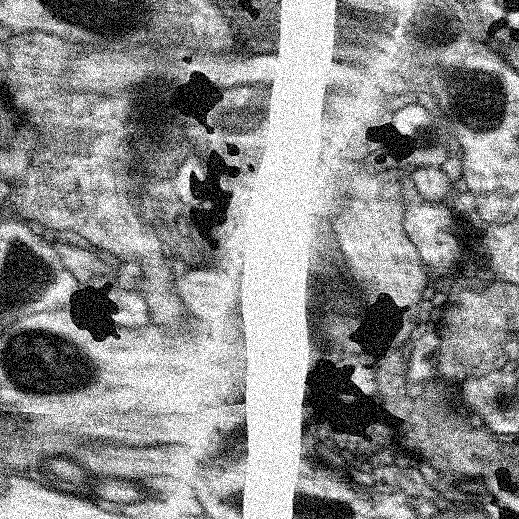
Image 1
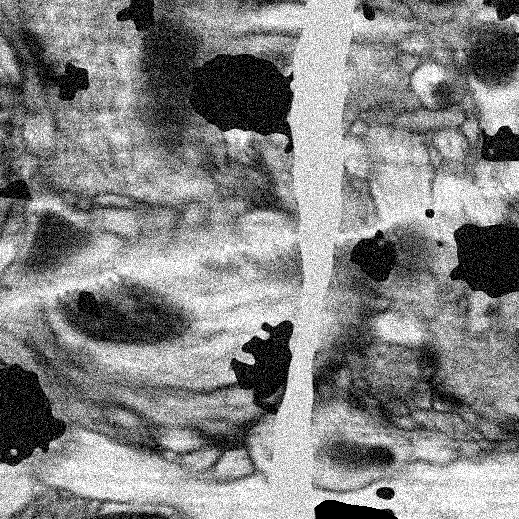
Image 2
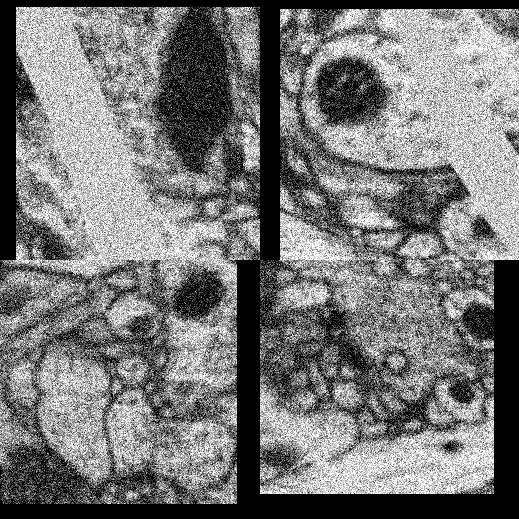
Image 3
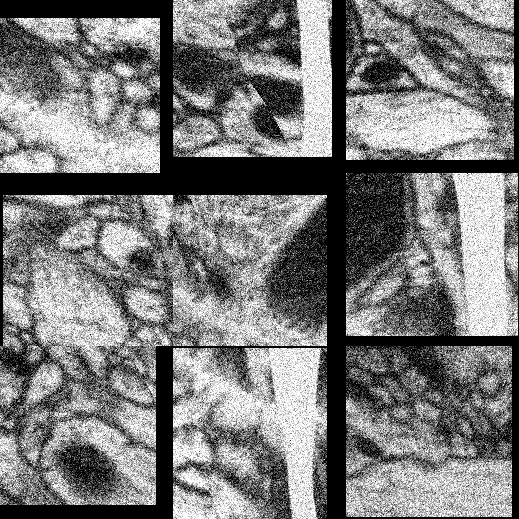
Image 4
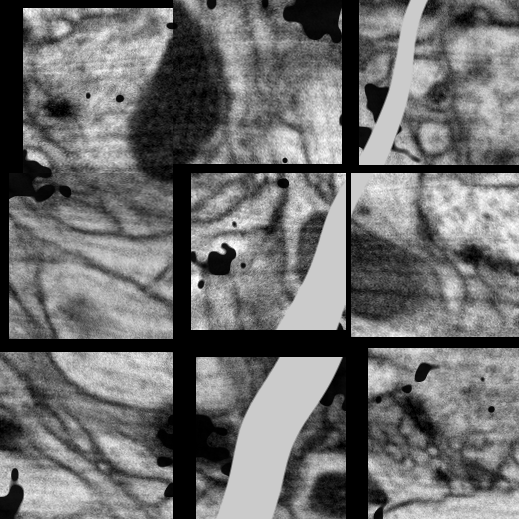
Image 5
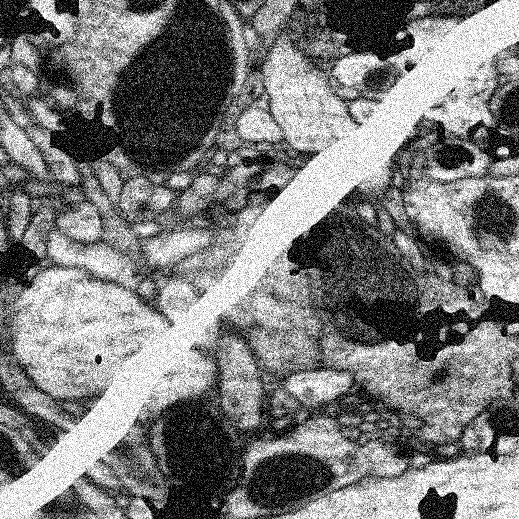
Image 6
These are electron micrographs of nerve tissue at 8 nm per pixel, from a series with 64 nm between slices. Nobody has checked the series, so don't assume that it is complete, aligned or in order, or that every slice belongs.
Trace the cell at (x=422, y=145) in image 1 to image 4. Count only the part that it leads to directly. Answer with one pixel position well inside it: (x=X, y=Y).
(x=127, y=246)

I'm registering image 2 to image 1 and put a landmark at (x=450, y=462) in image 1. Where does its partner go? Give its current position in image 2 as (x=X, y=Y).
(x=495, y=406)

